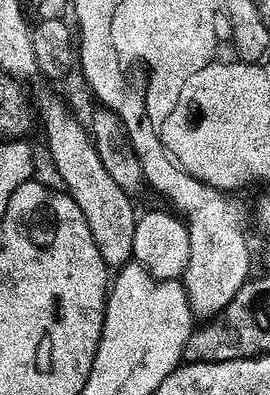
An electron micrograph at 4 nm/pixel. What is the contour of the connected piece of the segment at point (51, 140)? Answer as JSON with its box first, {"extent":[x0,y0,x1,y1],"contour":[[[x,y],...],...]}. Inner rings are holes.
{"extent":[36,93,136,271],"contour":[[[42,93],[36,97],[36,113],[40,118],[40,129],[46,132],[46,149],[50,152],[50,161],[58,172],[61,188],[84,211],[84,220],[88,222],[88,231],[92,231],[92,239],[96,239],[96,247],[100,247],[100,259],[114,271],[117,271],[134,256],[132,251],[132,235],[136,212],[130,202],[131,196],[120,188],[112,175],[104,171],[104,163],[100,163],[100,155],[96,155],[96,147],[83,122],[70,114],[70,109],[54,93]]]}

